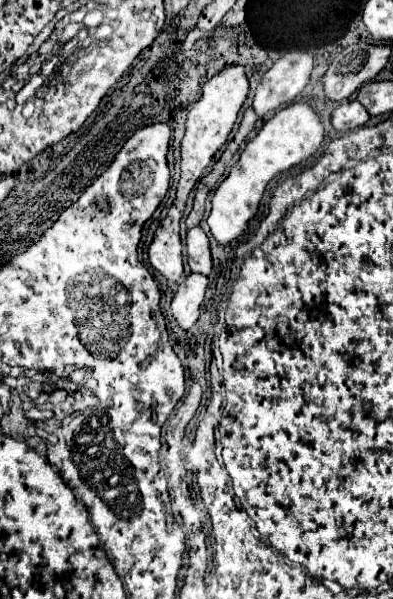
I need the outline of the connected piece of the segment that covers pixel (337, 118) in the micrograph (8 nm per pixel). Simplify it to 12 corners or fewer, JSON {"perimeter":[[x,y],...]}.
{"perimeter":[[358,100],[338,104],[332,126],[350,132],[364,126],[368,112]]}

